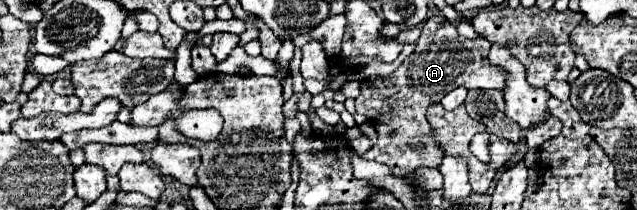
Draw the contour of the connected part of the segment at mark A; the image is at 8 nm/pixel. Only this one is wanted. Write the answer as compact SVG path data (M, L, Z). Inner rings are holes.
M444 16L428 18L422 24L422 36L416 42L416 50L404 60L404 64L394 74L376 80L370 88L362 84L362 92L356 98L356 112L366 114L378 132L376 144L364 154L364 158L386 164L394 176L408 178L412 184L416 184L412 180L412 172L416 168L438 168L442 162L442 152L434 144L434 138L430 138L426 108L434 102L440 102L442 96L456 86L502 90L506 86L508 74L506 70L488 62L490 46L492 44L482 36L474 40L460 36ZM392 104L394 110L390 110Z

